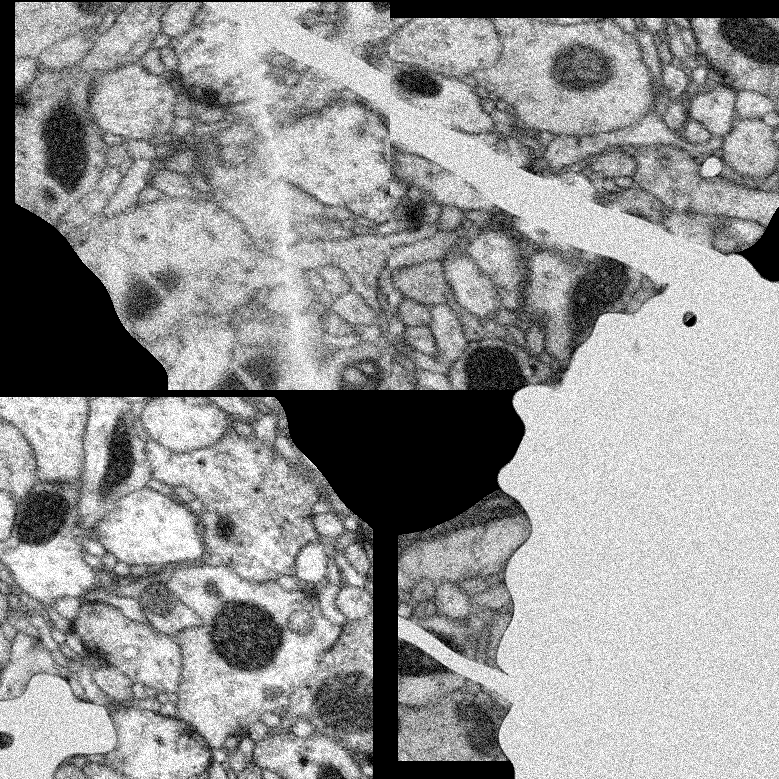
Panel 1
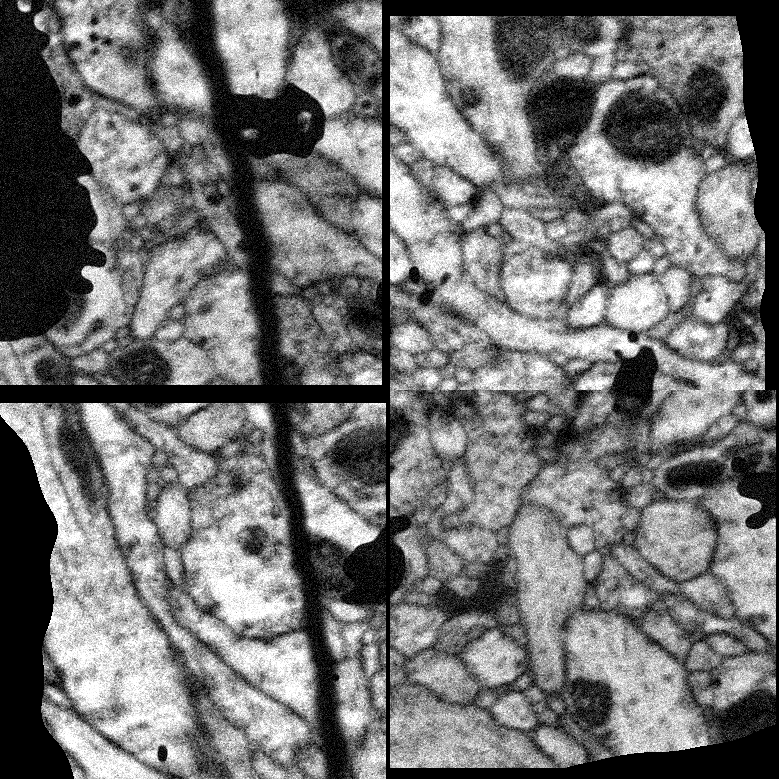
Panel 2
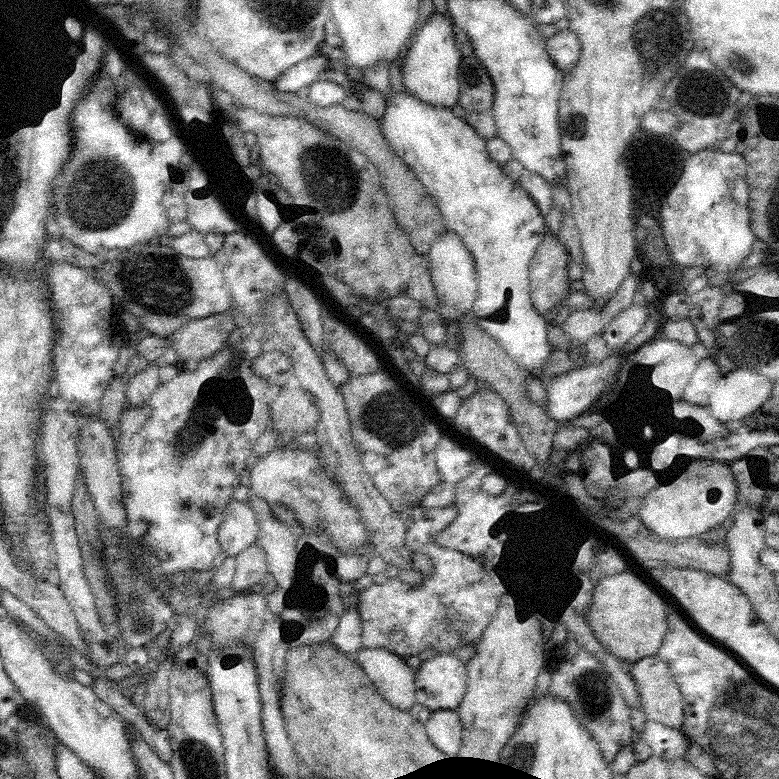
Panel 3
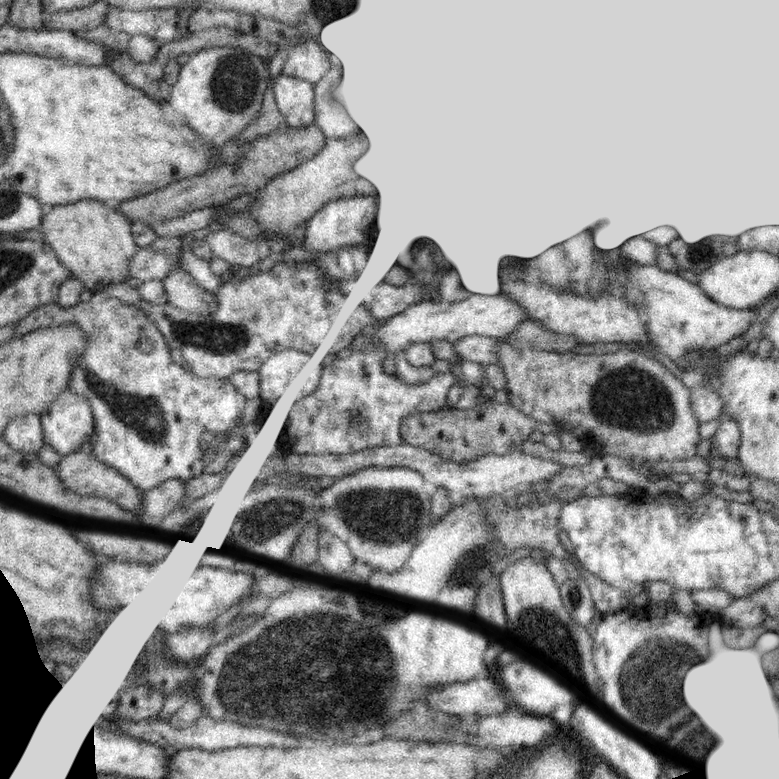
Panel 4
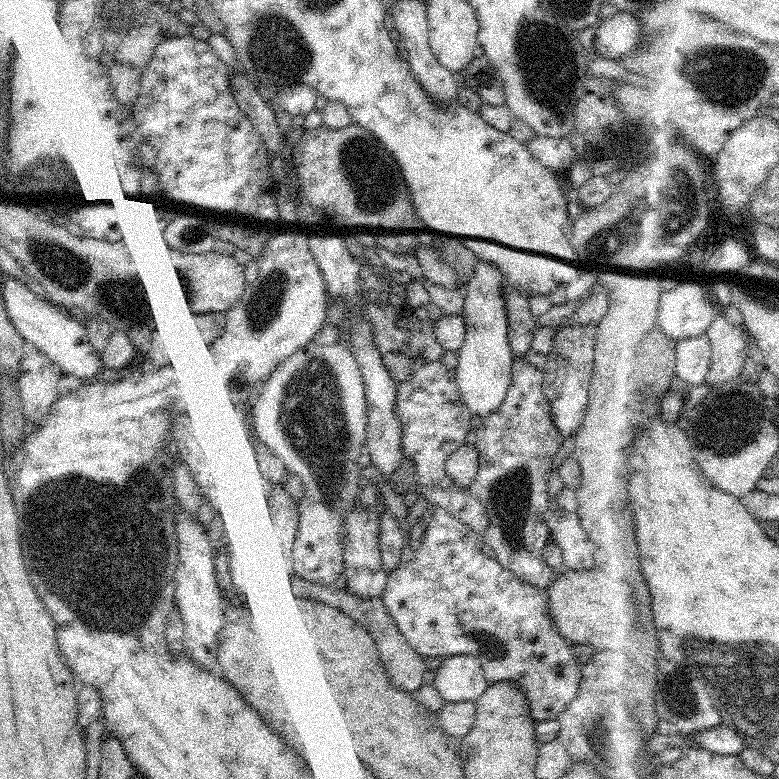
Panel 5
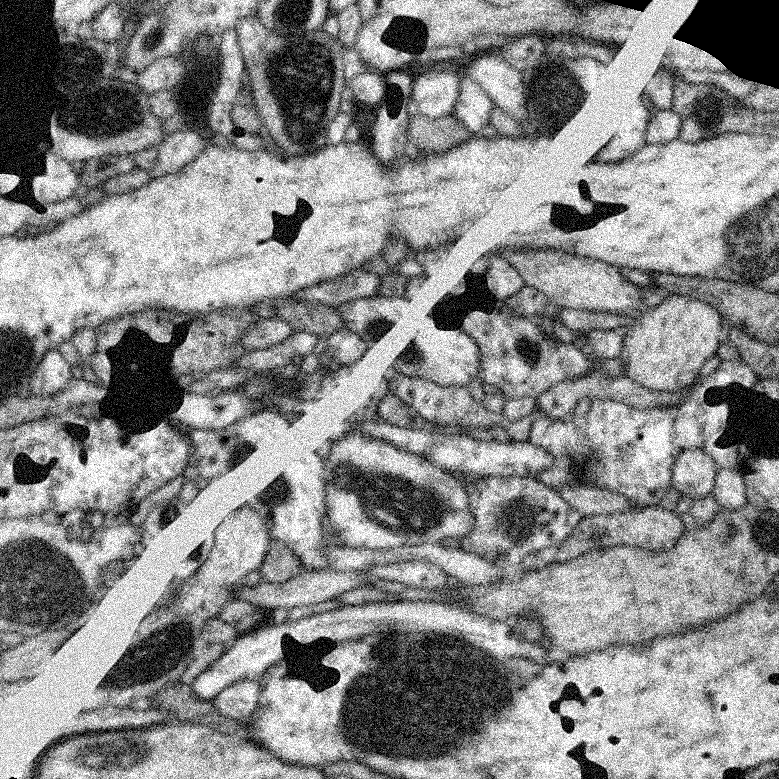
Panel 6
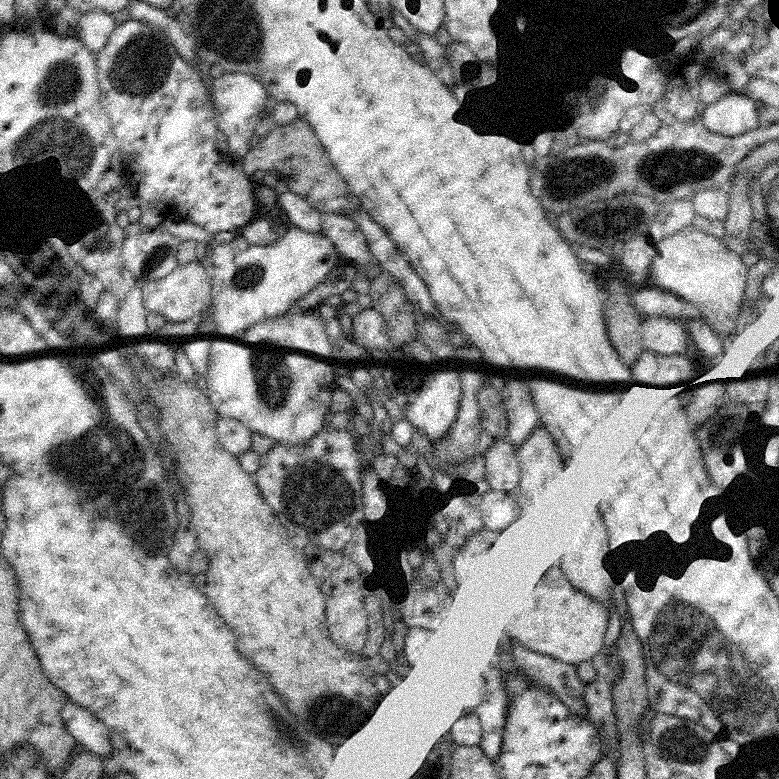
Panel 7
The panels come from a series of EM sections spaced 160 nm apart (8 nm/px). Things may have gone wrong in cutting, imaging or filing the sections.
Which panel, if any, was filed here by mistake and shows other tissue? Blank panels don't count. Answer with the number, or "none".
1

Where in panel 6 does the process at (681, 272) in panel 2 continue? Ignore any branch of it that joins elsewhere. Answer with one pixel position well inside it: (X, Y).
(502, 81)

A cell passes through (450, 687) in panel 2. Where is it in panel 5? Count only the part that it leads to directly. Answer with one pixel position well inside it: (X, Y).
(405, 669)

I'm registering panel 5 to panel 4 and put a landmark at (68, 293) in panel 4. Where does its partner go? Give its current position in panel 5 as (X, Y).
(573, 648)

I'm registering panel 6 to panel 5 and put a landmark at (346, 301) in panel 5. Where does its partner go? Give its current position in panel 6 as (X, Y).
(286, 414)

